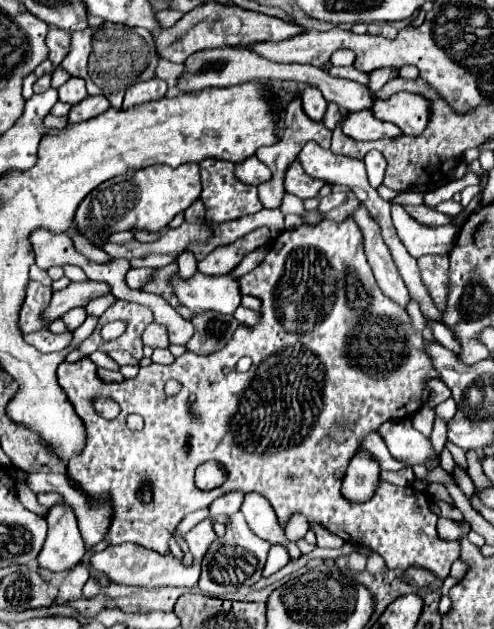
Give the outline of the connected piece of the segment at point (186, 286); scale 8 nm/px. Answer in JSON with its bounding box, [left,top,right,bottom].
[172,271,240,315]

